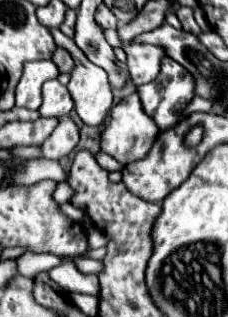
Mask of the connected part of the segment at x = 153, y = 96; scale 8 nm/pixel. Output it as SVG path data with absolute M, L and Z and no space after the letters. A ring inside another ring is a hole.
M163 56L159 76L149 84L139 86L137 92L143 110L157 122L159 130L167 130L181 120L179 112L195 96L195 82L181 64Z

